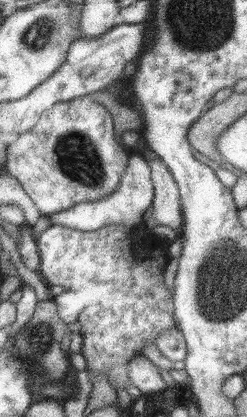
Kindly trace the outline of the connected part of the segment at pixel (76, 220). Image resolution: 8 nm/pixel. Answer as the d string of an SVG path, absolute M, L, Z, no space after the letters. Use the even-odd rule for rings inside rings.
M133 155L129 158L120 184L114 192L100 200L79 202L64 212L56 212L56 214L49 216L50 222L52 225L67 226L81 231L93 231L102 228L104 225L119 224L130 227L132 232L138 229L139 233L146 235L148 230L142 229L140 224L142 224L145 212L153 206L154 189L151 168L147 159L141 155Z

